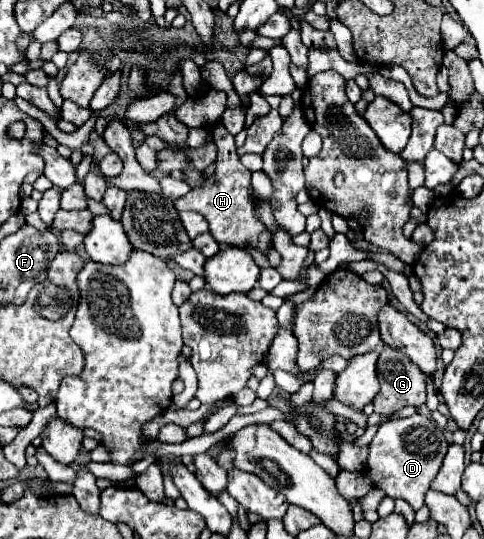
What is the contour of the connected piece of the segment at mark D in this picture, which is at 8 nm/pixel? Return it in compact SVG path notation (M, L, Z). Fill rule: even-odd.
M421 413L393 423L383 423L369 443L367 473L371 475L375 487L379 487L385 495L405 499L417 511L423 505L423 497L429 491L431 481L439 473L447 447L443 431L435 425L435 421Z

